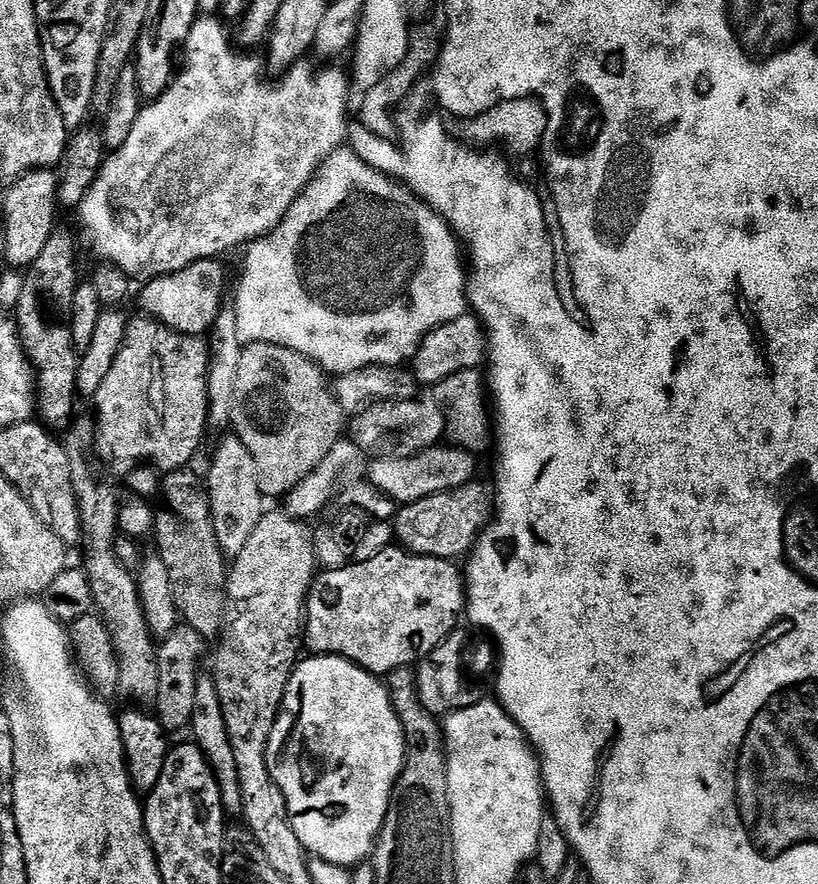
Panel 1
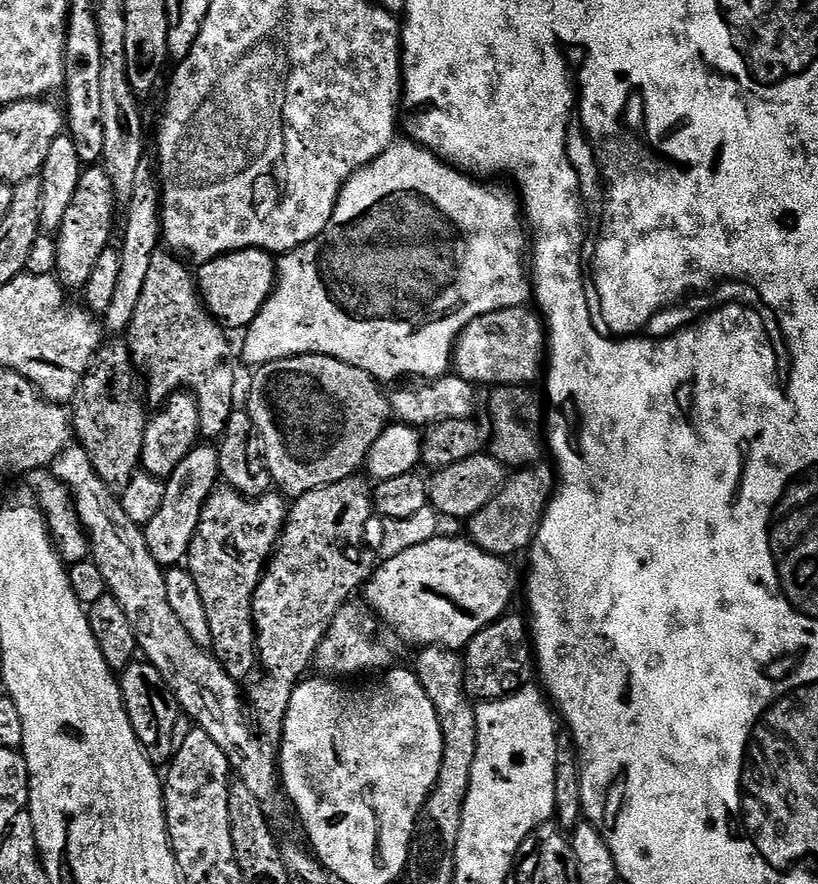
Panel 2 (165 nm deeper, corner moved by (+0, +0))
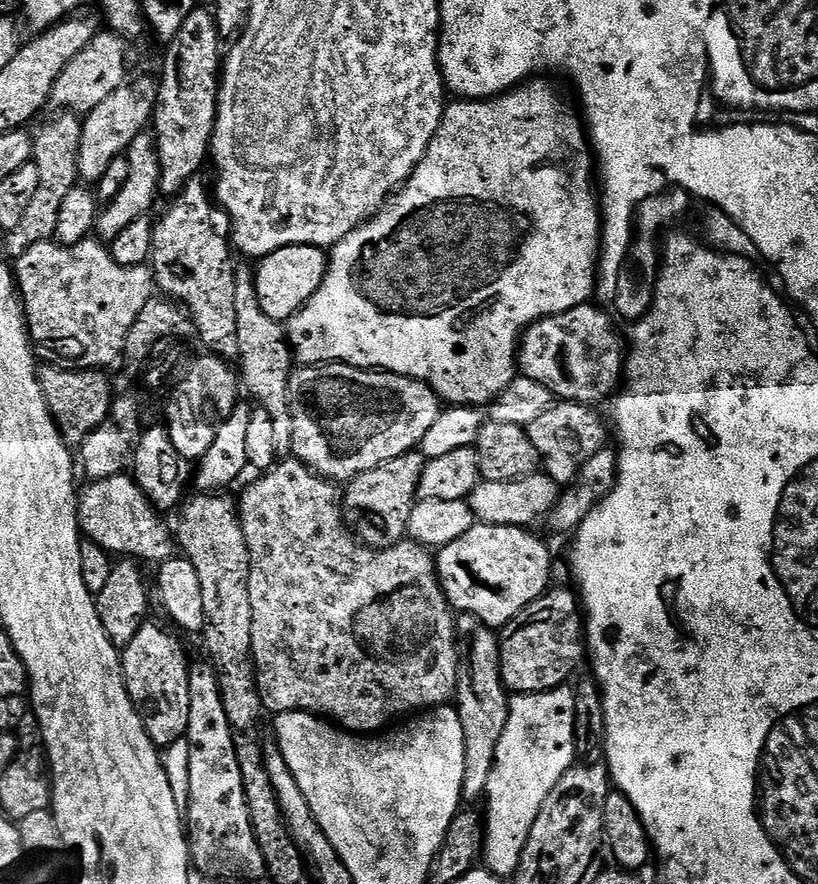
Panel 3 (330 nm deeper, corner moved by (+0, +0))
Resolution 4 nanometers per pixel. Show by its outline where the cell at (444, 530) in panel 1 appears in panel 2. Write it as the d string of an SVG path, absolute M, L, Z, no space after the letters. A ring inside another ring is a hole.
M541 462L531 470L516 470L505 479L499 492L478 514L467 521L467 535L473 544L495 556L509 557L521 550L525 551L536 535L548 501L554 495L554 485L558 476L553 465Z

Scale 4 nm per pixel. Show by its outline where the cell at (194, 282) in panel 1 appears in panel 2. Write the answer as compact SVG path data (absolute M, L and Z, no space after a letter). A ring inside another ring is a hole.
M244 248L240 252L229 252L217 260L205 260L199 265L198 287L205 308L220 321L225 329L247 329L268 297L272 295L278 279L278 264L273 253L260 248Z

